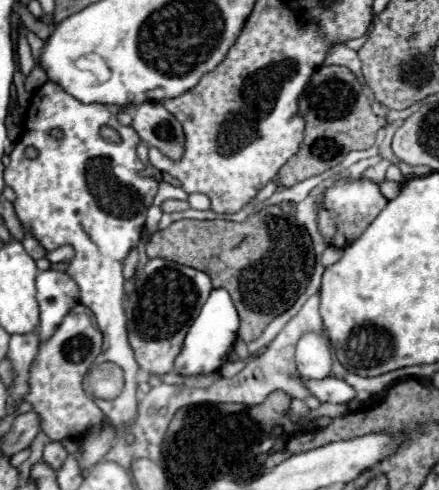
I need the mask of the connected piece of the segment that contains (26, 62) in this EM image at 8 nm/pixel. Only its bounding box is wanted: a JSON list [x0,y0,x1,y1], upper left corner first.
[16,29,34,76]

